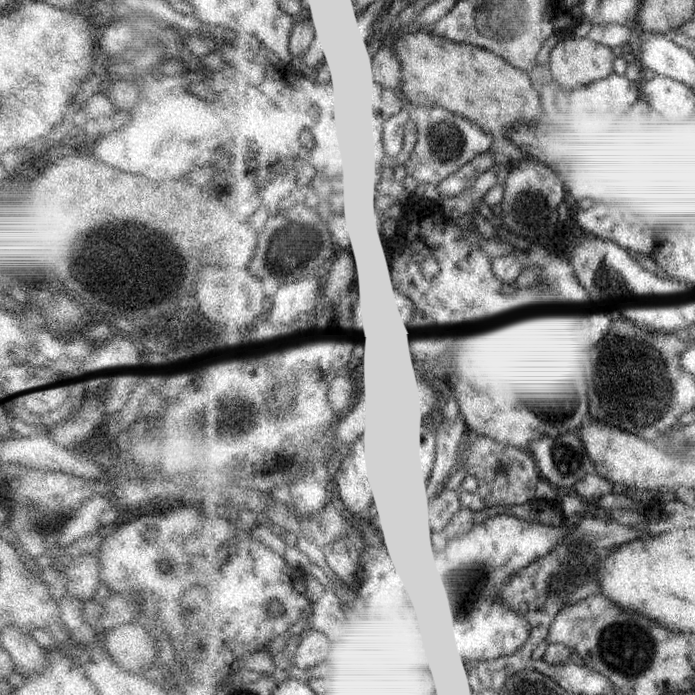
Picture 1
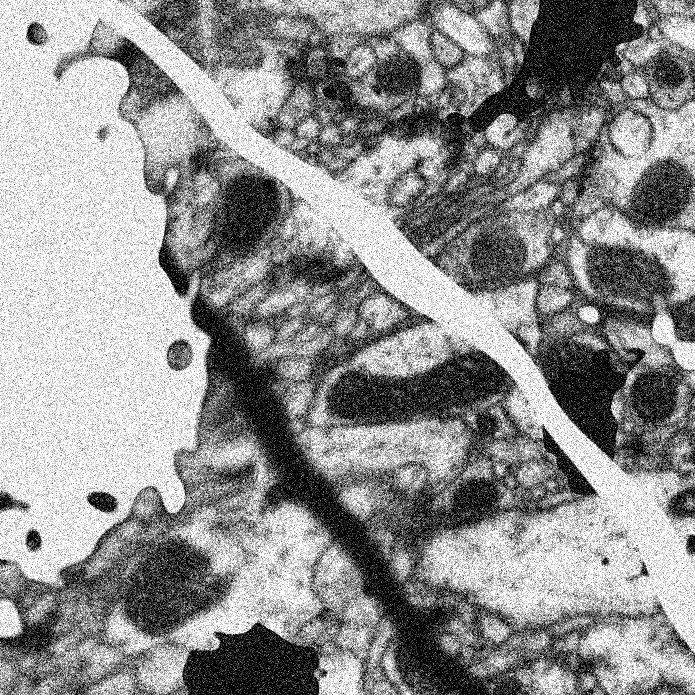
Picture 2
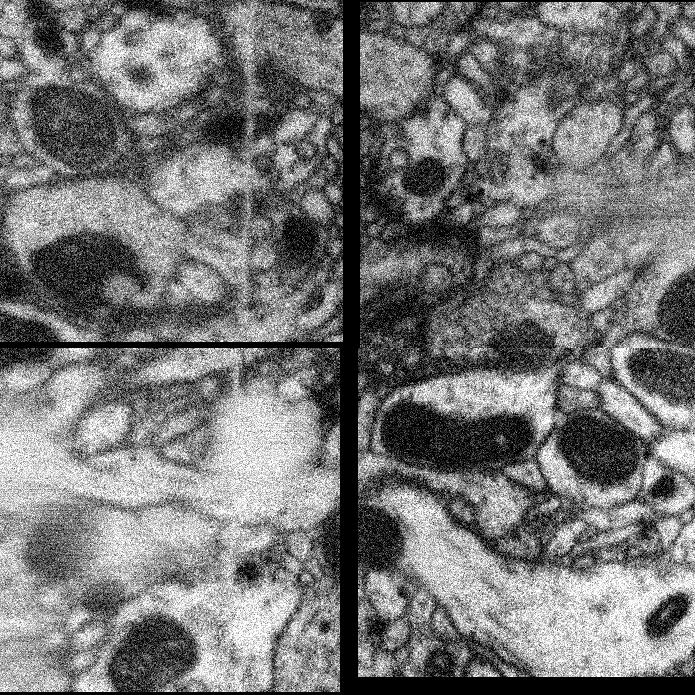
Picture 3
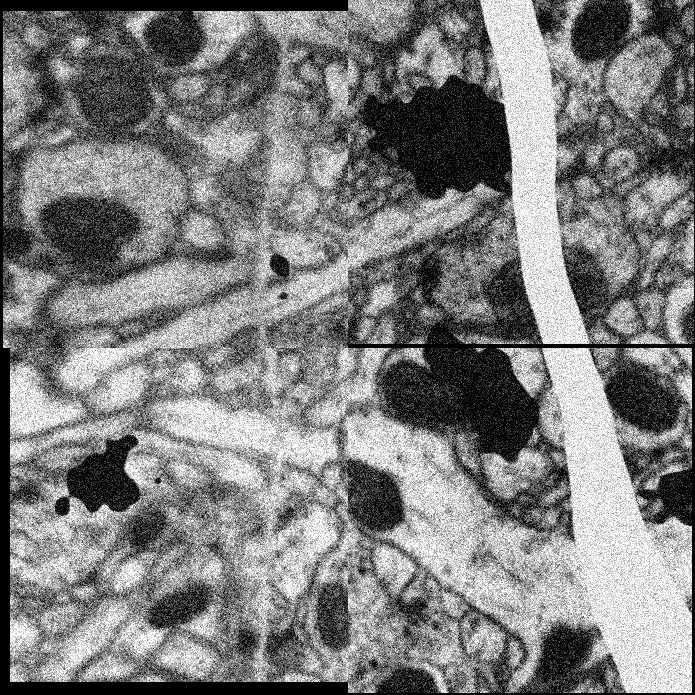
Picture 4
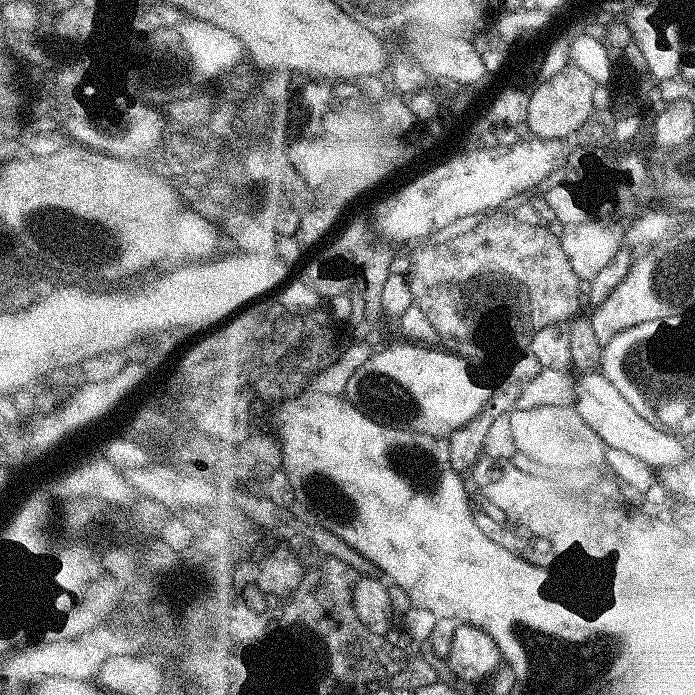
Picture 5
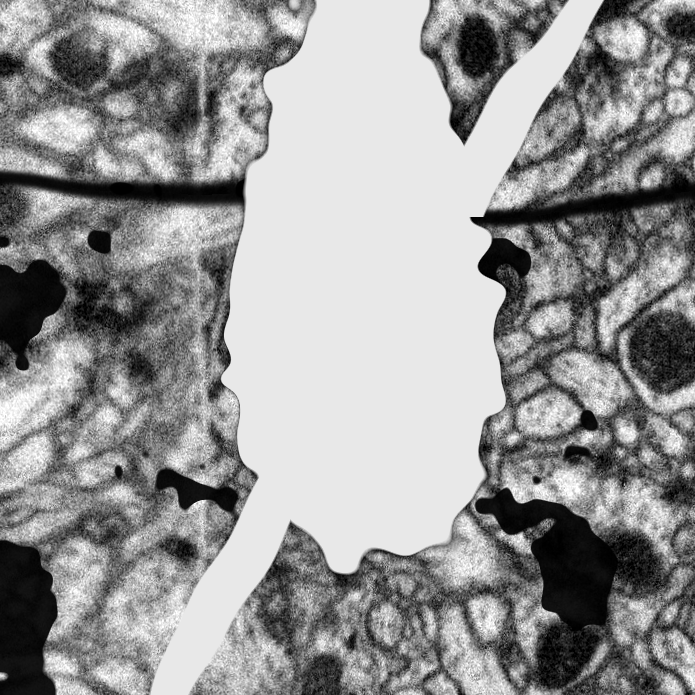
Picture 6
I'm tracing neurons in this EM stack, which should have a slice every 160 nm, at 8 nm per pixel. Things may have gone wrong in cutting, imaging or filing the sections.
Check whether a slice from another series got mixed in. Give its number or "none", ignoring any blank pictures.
none

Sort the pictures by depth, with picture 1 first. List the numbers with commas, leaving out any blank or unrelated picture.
1, 2, 3, 4, 5, 6

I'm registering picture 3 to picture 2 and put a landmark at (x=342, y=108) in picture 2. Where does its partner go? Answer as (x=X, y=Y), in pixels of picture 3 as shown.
(x=382, y=199)

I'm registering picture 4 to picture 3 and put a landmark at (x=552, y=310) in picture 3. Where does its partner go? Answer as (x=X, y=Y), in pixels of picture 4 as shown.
(x=602, y=241)

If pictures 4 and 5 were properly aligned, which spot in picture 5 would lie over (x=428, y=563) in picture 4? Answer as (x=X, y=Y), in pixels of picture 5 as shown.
(x=406, y=583)

